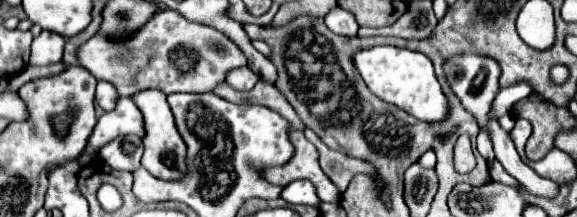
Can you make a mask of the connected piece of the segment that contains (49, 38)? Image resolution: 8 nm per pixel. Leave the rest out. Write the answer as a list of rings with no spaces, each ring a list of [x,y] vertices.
[[[43,29],[41,35],[33,39],[29,65],[31,67],[41,67],[41,65],[59,63],[61,55],[63,55],[63,45],[65,45],[65,37],[63,35]]]

